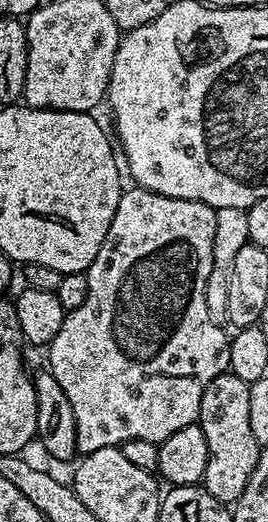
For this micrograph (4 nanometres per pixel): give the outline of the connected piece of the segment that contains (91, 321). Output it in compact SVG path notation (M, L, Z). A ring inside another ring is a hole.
M132 186L132 189L121 191L120 201L118 202L118 210L114 210L114 222L110 222L110 230L106 234L106 238L102 242L102 250L98 250L98 254L94 258L92 265L88 267L86 273L88 277L88 285L90 286L90 294L86 294L86 302L82 302L82 306L78 306L78 310L67 313L62 322L62 330L58 330L58 334L53 338L52 343L47 345L48 352L47 367L54 374L56 379L55 387L60 388L66 393L66 398L70 398L70 406L74 406L74 422L76 423L76 447L81 453L87 454L94 450L102 450L103 448L115 448L131 440L145 440L146 442L154 442L159 444L166 438L170 438L170 434L182 430L182 426L190 426L197 423L200 419L200 403L202 402L202 394L206 390L206 386L210 386L210 382L214 378L218 378L224 372L229 371L228 363L230 362L230 350L228 349L229 333L224 333L225 329L214 323L210 318L210 313L206 311L206 282L210 278L210 266L212 265L212 255L214 254L214 222L216 221L216 209L210 205L202 203L200 200L183 200L182 198L170 198L163 196L157 192L151 192L139 186Z

